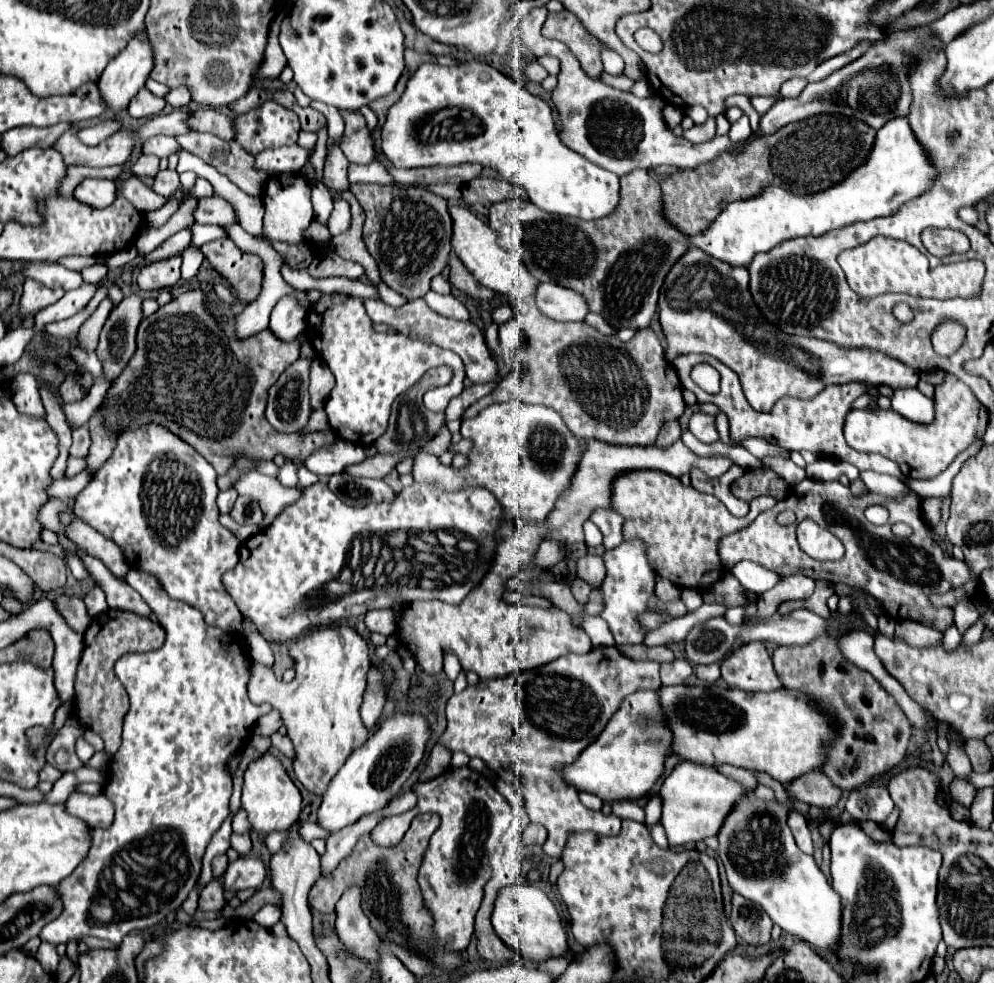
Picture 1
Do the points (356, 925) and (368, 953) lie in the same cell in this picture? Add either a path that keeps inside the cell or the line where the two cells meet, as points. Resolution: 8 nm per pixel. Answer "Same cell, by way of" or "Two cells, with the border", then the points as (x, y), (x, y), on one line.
Same cell, by way of (357, 937)

